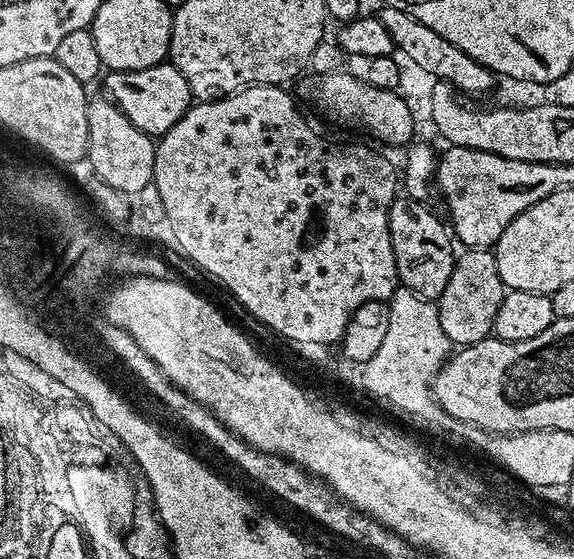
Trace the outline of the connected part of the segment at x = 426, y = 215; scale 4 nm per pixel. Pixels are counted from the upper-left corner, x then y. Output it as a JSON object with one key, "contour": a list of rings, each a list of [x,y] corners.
{"contour":[[[396,197],[387,210],[389,237],[393,241],[393,257],[397,261],[400,284],[422,299],[438,301],[441,293],[445,293],[445,285],[449,285],[457,250],[448,224],[442,218],[439,220],[427,206],[426,202],[417,199]]]}

